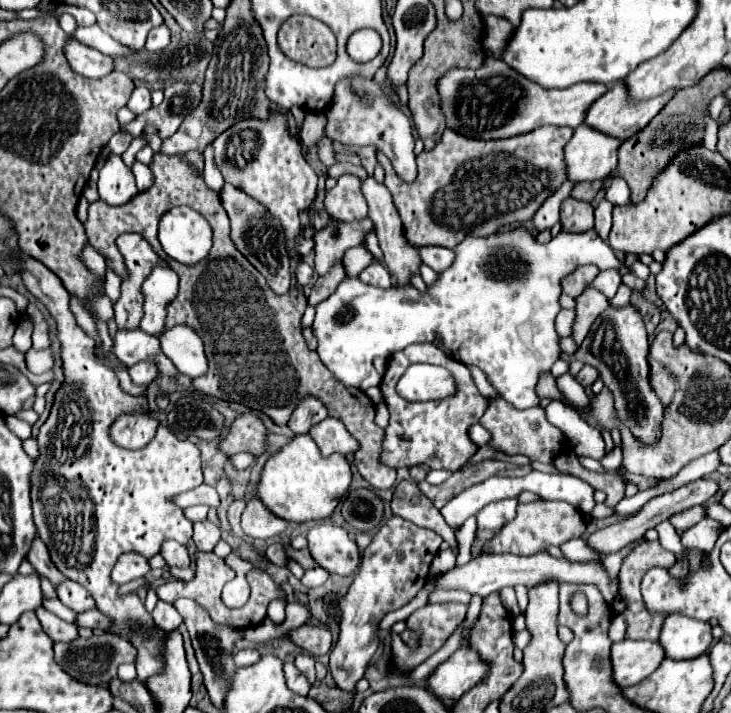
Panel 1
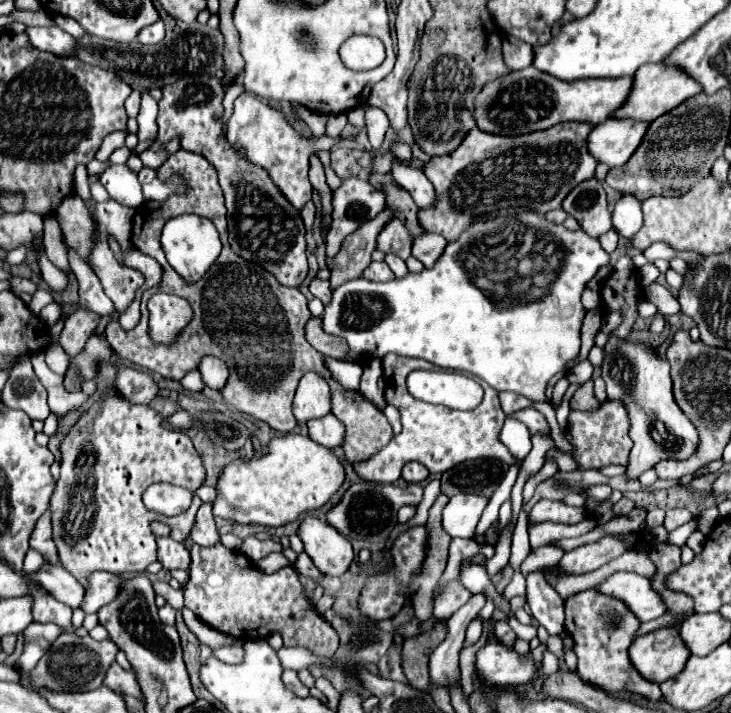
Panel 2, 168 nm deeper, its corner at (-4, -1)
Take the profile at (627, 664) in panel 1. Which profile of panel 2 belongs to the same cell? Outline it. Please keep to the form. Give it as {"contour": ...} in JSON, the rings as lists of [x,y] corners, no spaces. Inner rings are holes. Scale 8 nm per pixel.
{"contour":[[[664,627],[636,637],[630,645],[634,667],[648,681],[664,683],[676,677],[690,657],[690,649],[682,641],[676,627]]]}

